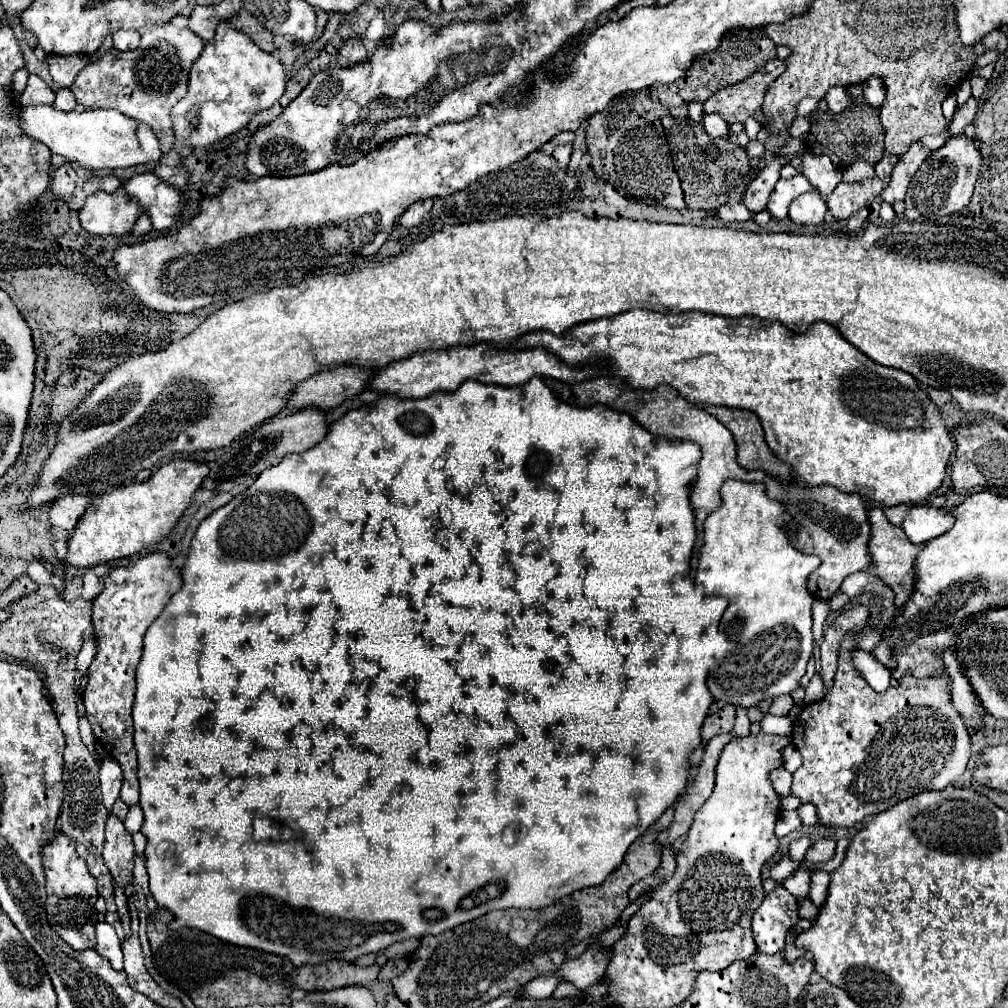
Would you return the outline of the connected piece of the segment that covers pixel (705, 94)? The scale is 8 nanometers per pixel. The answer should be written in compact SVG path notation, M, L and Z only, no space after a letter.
M733 28L731 32L723 34L721 44L715 52L707 52L703 56L695 56L691 68L675 80L673 84L653 84L649 88L649 98L655 102L661 102L667 108L683 106L687 102L705 102L711 94L715 94L721 88L727 88L735 82L741 82L749 78L753 72L763 68L763 64L771 58L775 58L775 42L769 40L769 36L763 32L763 28Z

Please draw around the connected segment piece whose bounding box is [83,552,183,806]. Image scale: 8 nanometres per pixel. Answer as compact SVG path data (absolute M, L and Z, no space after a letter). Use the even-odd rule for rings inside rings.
M163 552L147 554L129 566L111 568L101 576L103 592L93 598L93 636L97 642L97 654L89 666L89 682L83 692L87 708L87 720L97 740L105 746L109 756L121 764L123 786L121 800L127 806L139 802L137 782L137 754L133 748L133 718L131 706L135 696L135 668L141 660L143 636L153 620L163 612L171 596L183 586L181 570L171 566L171 560Z

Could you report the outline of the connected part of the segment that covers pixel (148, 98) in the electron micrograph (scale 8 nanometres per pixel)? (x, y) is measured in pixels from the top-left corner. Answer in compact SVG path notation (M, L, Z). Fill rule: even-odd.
M165 24L153 32L145 32L143 42L145 48L133 52L117 52L111 48L103 56L93 54L91 62L77 74L69 90L75 94L77 104L83 104L85 108L115 108L129 118L143 120L161 140L163 152L169 152L175 142L169 114L187 92L187 72L199 58L203 40L187 28Z

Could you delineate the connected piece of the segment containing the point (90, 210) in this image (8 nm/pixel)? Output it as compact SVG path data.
M123 188L113 194L97 190L85 202L79 212L81 226L95 236L123 236L127 234L141 214L141 206L135 198L127 198Z

